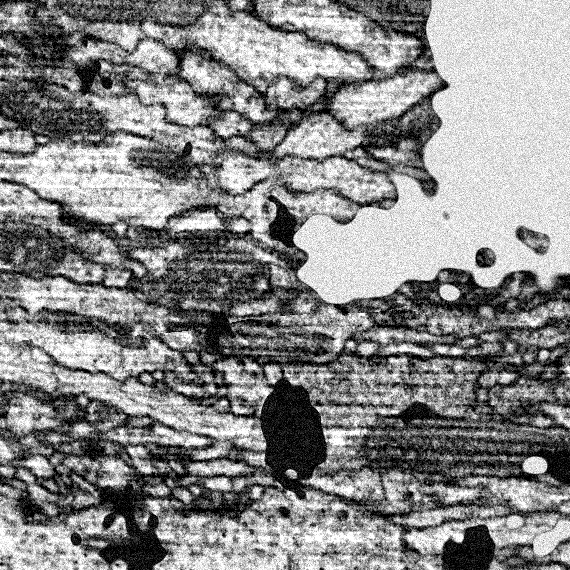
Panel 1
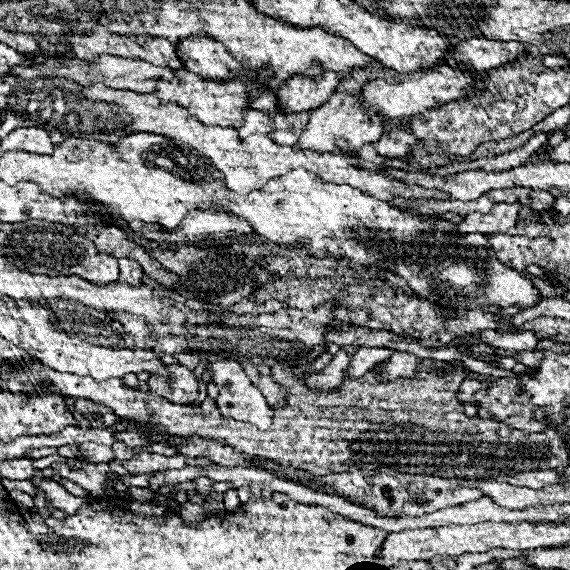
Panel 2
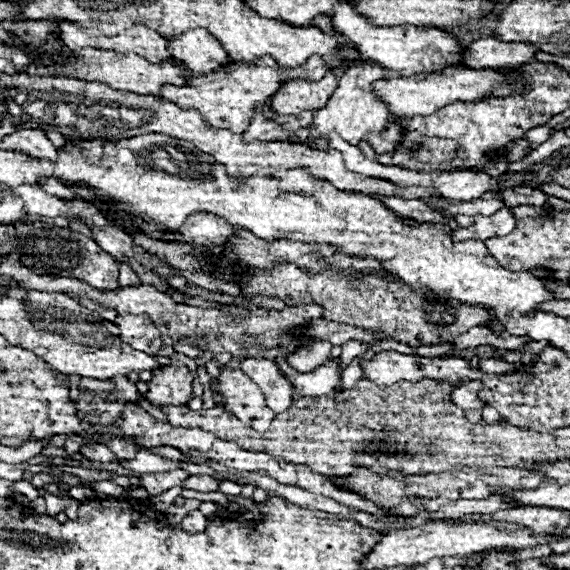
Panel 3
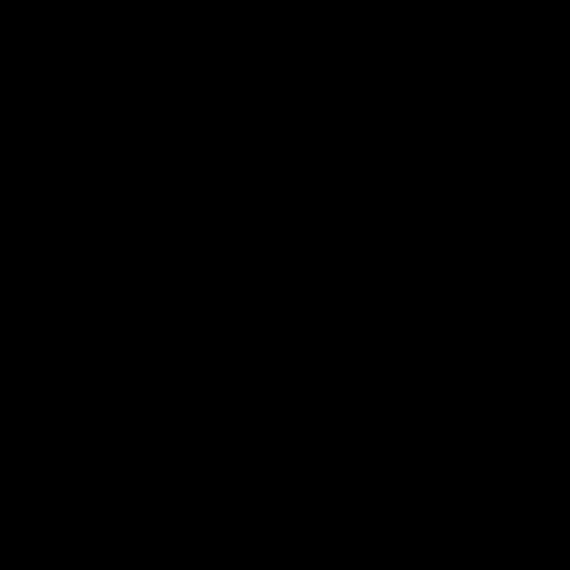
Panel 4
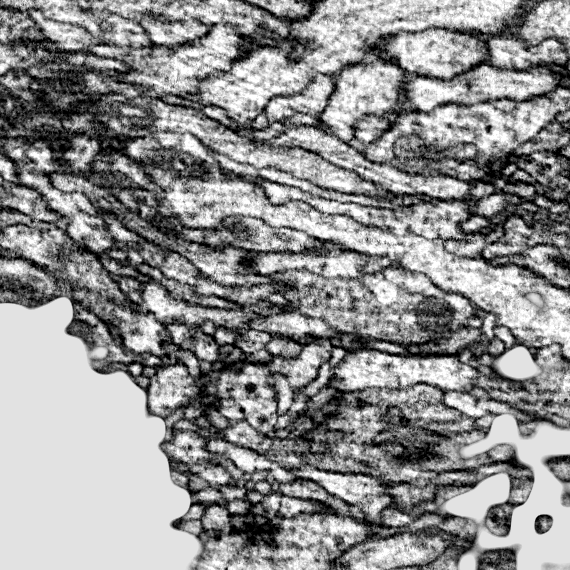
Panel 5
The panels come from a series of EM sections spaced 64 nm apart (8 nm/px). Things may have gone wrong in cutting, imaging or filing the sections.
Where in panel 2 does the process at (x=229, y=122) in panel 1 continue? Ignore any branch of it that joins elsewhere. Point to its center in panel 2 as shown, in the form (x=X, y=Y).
(x=256, y=123)

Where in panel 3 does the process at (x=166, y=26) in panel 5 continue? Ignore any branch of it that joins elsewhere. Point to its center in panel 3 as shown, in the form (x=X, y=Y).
(x=202, y=53)

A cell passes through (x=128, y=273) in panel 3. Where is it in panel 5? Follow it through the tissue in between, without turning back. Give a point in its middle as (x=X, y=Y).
(x=133, y=289)

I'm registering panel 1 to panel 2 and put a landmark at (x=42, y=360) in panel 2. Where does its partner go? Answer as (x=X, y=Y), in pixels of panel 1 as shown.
(x=56, y=357)

